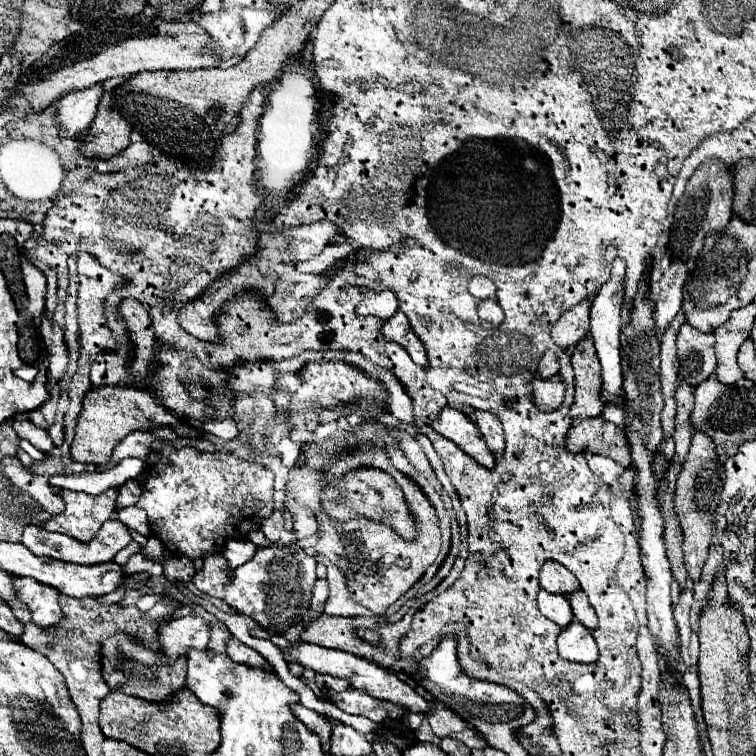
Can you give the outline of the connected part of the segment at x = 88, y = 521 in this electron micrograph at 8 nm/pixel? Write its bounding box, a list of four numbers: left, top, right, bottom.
[43,490,117,542]

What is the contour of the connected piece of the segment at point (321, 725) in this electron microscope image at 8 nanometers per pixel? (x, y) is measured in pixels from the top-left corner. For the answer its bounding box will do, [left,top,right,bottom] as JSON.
[295,704,333,746]

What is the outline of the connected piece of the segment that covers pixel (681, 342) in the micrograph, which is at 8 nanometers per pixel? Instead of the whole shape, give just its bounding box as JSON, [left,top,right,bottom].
[677,324,715,386]

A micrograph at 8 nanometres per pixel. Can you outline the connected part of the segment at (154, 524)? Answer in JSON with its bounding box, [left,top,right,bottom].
[137,442,273,560]

